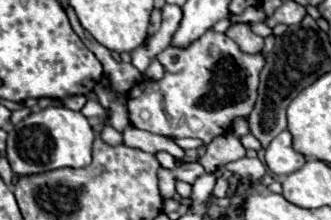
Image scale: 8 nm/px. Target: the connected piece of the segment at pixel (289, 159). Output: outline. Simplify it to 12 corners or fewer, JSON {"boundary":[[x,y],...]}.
{"boundary":[[280,132],[264,154],[274,176],[300,170],[306,162],[292,150],[292,136]]}

